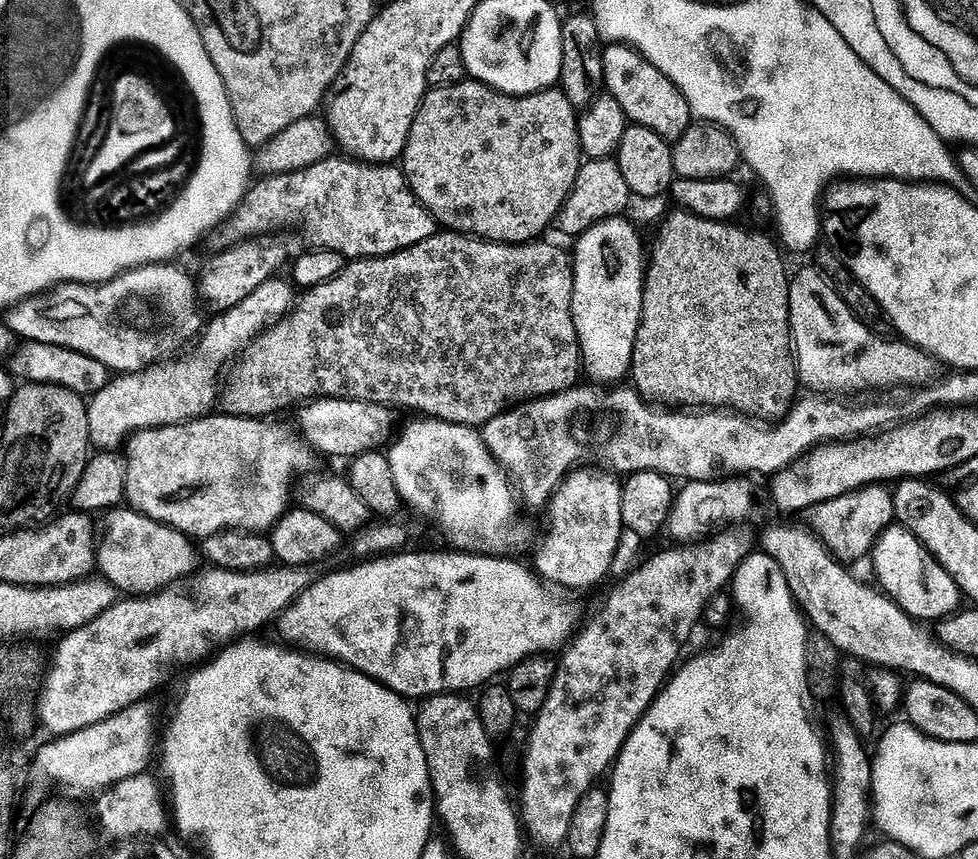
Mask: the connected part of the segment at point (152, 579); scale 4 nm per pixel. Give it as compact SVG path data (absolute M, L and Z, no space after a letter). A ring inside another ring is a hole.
M128 506L111 509L103 520L104 525L101 528L99 525L98 528L98 572L103 579L109 580L123 593L163 592L165 588L184 582L184 579L187 581L197 571L196 548L192 545L195 543L177 528L160 524L157 520L145 516L143 512Z

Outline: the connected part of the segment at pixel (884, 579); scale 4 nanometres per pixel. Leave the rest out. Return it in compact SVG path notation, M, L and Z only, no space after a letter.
M893 524L885 529L877 539L870 558L874 560L874 570L881 584L879 587L900 607L918 603L921 596L925 618L938 622L953 615L960 606L962 593L956 580L905 526Z

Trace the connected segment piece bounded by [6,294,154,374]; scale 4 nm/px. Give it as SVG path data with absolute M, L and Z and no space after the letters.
M42 294L9 311L6 316L8 329L24 342L62 346L86 354L102 362L102 366L106 366L112 374L140 372L140 364L145 364L148 369L152 368L148 362L148 356L152 356L152 348L148 348L148 337L154 332L142 332L142 334L132 334L132 336L130 334L112 336L110 332L104 332L92 318L52 322L40 314L52 314L52 300L48 294Z

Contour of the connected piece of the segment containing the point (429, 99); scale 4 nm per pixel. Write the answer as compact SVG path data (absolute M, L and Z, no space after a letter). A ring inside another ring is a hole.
M475 78L462 81L461 84L451 84L445 88L432 88L420 104L418 114L414 118L414 126L410 130L408 145L404 147L402 171L408 179L413 194L420 203L436 217L445 229L453 232L465 232L467 236L478 236L482 240L493 240L499 244L531 244L541 239L548 227L557 223L562 206L574 190L574 182L580 173L582 153L580 151L580 121L578 110L570 104L570 99L559 87L546 88L542 92L532 92L528 96L510 96L500 92L489 84L482 84Z

